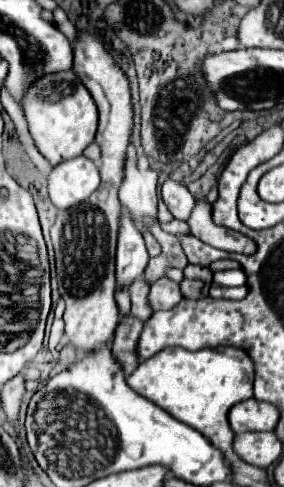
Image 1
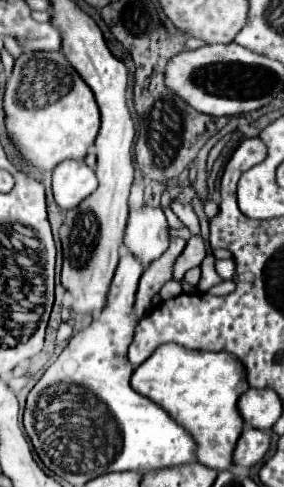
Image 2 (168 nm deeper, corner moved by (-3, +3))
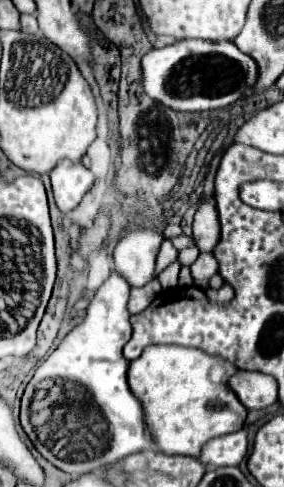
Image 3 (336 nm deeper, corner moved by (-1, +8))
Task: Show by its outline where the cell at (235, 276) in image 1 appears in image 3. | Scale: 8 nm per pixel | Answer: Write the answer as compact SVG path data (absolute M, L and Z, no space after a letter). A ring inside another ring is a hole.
M199 254L199 258L191 264L191 274L193 274L193 280L195 280L195 286L207 290L207 280L217 272L217 258L213 254Z

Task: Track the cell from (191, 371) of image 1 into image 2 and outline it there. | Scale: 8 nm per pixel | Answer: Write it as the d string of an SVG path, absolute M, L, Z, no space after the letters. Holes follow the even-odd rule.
M165 343L143 361L131 377L131 387L165 409L197 443L197 459L205 467L231 469L235 443L243 431L237 399L249 389L243 365L231 353L191 351L175 343Z

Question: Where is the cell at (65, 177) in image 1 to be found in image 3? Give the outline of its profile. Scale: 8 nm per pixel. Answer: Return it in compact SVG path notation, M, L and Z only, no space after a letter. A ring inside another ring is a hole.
M61 160L51 170L51 184L59 210L71 212L75 206L79 206L81 198L93 186L93 180L95 180L93 172L85 168L81 162Z

